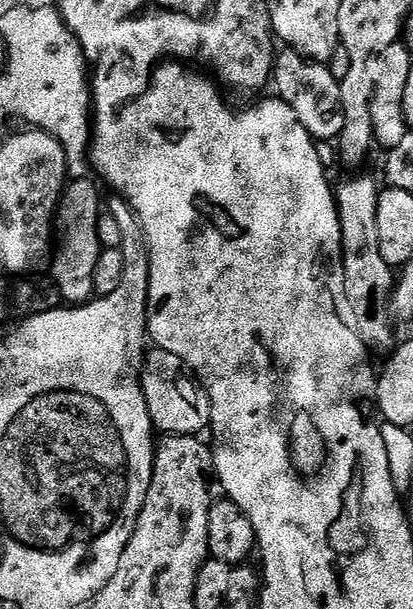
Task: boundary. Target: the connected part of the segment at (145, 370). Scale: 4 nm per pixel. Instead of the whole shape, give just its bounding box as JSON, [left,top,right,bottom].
[141,349,209,436]

